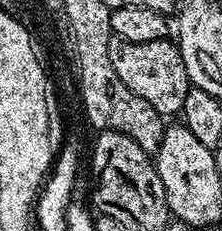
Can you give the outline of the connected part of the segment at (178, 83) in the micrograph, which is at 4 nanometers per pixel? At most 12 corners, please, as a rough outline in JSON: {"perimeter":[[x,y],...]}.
{"perimeter":[[163,38],[108,47],[118,80],[161,116],[183,111],[190,83]]}

